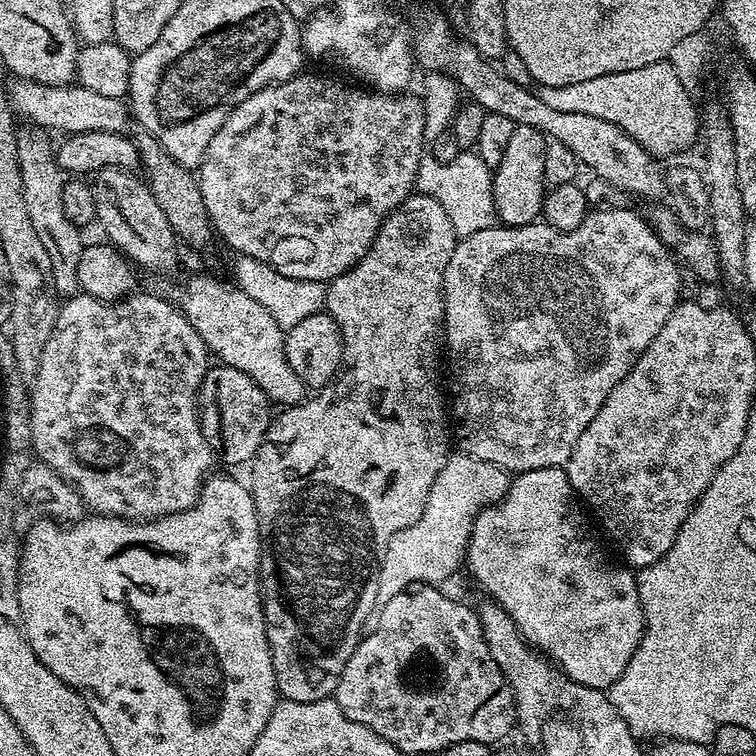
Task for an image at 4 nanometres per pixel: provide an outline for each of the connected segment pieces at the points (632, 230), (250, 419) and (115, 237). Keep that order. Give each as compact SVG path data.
M600 208L589 211L588 216L582 222L582 226L578 226L569 232L558 230L554 226L543 222L533 222L526 226L518 226L517 228L509 228L507 226L493 226L486 230L478 230L478 234L470 234L469 236L457 239L454 246L454 254L450 254L450 262L446 262L446 270L444 271L444 339L446 345L446 360L452 363L452 392L450 388L450 428L454 433L454 444L461 452L465 452L468 456L474 458L482 458L482 462L490 462L494 466L503 468L509 474L519 474L521 472L529 472L530 470L542 470L543 468L559 468L567 465L573 446L578 442L578 438L582 434L582 430L586 430L586 426L590 426L590 422L594 418L594 414L598 414L598 410L602 410L602 402L606 402L606 398L610 394L610 390L614 390L614 386L618 386L618 382L622 382L622 378L626 378L626 374L634 366L634 362L646 350L646 346L650 346L650 342L654 342L654 338L658 338L658 330L662 330L662 326L666 326L666 318L670 318L670 314L681 303L680 296L680 272L681 265L678 263L675 255L664 245L658 238L658 234L648 225L648 221L636 216L628 208Z
M217 363L209 367L200 387L200 425L206 442L224 464L244 464L255 461L264 435L274 419L274 404L268 395L242 370Z
M103 168L94 173L96 198L95 223L105 232L107 243L128 258L139 269L168 272L176 264L176 231L166 222L151 187L136 172L121 168Z

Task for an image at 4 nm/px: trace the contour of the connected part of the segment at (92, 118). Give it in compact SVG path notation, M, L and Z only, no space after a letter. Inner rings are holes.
M17 79L15 83L12 92L10 91L12 111L29 125L51 130L53 133L60 132L59 134L94 130L123 133L129 131L130 108L124 100L106 98L102 94L94 94L94 90L72 84L39 84L33 80L21 79Z

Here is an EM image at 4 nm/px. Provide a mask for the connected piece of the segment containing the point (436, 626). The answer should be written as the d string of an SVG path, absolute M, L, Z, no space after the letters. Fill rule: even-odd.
M413 586L402 594L394 594L394 598L390 598L390 602L383 604L379 609L378 630L365 635L354 650L354 654L350 654L350 662L346 662L346 670L342 670L334 693L334 698L342 710L342 714L346 714L346 718L350 718L354 722L362 722L362 726L374 730L374 734L386 738L386 742L390 742L406 754L412 754L412 752L440 754L454 742L482 742L492 746L495 745L495 740L502 739L511 728L513 731L517 727L514 694L502 690L505 687L504 675L498 662L494 662L494 658L490 654L490 646L484 637L477 609L475 607L467 608L462 601L455 600L454 597L447 596L446 593L440 591L444 590L436 586Z

